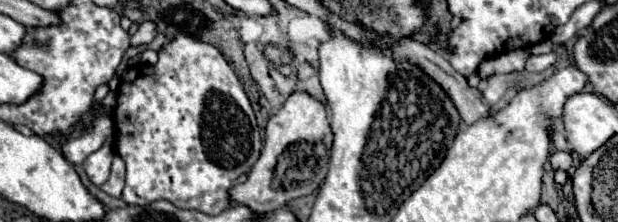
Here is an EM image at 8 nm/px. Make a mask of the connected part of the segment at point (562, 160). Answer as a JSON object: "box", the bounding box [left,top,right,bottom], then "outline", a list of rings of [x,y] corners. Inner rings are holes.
{"box":[550,151,572,171],"outline":[[[556,151],[556,153],[550,157],[550,163],[552,163],[552,169],[554,169],[554,171],[558,171],[558,169],[568,171],[568,169],[572,167],[572,157],[570,157],[570,153],[566,153],[566,151]]]}

